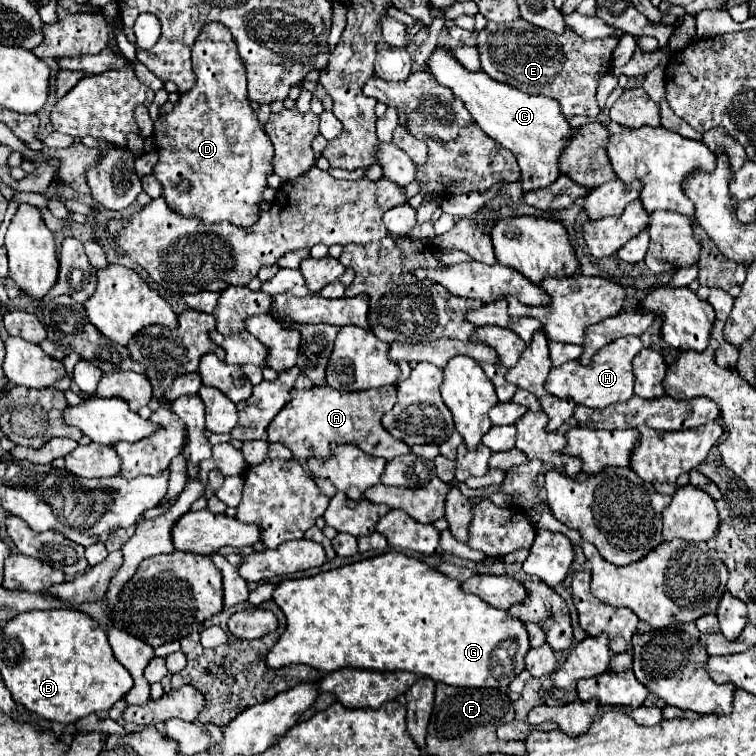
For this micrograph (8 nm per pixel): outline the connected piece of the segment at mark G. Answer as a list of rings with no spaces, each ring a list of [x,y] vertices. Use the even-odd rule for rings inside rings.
[[[385,552],[355,564],[347,564],[317,576],[281,580],[273,600],[287,618],[287,628],[265,656],[273,670],[289,664],[307,664],[319,672],[345,666],[365,670],[405,670],[429,676],[435,682],[463,688],[507,688],[525,668],[523,658],[529,650],[527,630],[505,610],[497,610],[475,594],[465,594],[457,580],[443,576],[425,562],[401,552]]]

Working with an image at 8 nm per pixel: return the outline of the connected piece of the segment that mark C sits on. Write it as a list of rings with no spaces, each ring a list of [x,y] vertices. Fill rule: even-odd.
[[[435,48],[427,60],[427,66],[435,80],[443,86],[449,86],[465,104],[473,122],[517,158],[521,168],[521,186],[525,192],[545,188],[559,178],[559,156],[567,146],[573,128],[561,114],[561,108],[555,100],[523,94],[513,86],[489,78],[483,70],[471,72],[461,68],[459,60],[451,56],[449,48]]]

